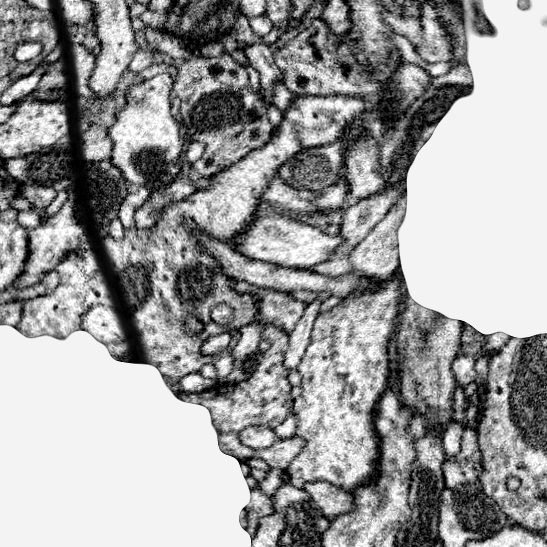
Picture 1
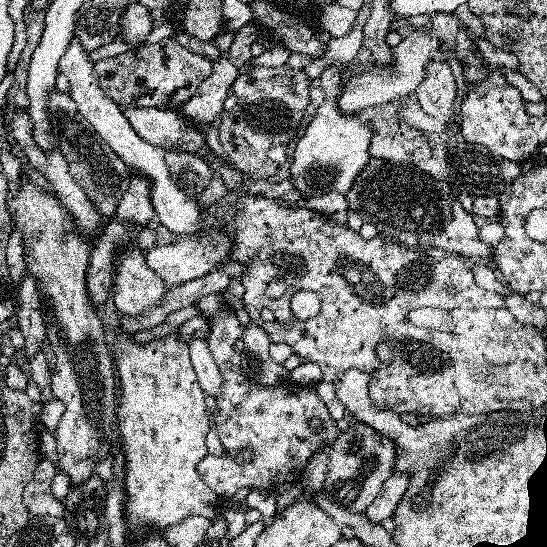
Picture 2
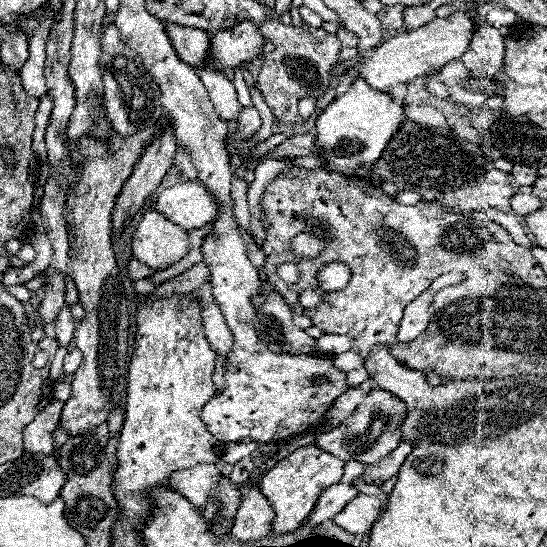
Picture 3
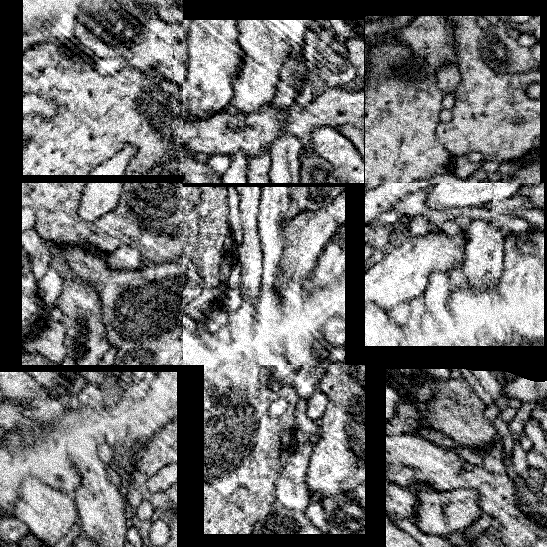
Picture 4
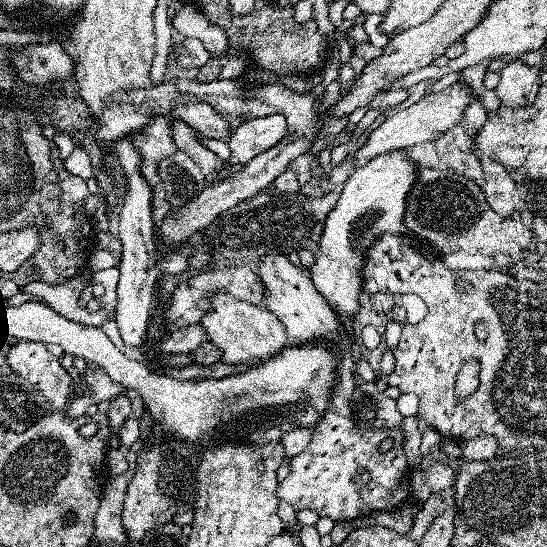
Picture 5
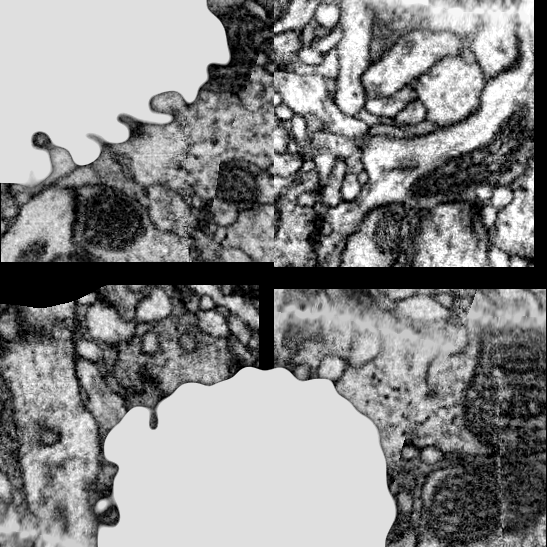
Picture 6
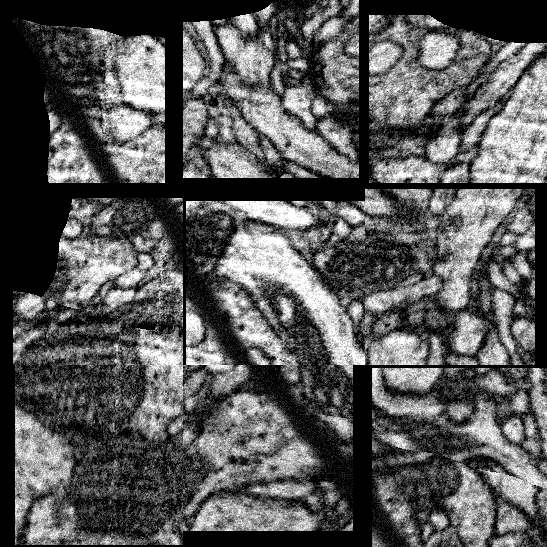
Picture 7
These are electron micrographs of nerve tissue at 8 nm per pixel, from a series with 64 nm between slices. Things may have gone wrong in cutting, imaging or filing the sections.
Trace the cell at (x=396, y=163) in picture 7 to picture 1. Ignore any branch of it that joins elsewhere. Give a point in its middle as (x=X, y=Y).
(x=260, y=58)

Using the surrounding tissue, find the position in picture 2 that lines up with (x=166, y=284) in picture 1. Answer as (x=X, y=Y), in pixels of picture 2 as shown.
(x=321, y=268)

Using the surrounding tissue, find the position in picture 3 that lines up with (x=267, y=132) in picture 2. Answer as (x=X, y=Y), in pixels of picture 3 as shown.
(x=302, y=87)

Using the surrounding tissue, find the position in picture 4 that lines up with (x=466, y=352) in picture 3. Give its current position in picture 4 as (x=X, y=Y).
(x=164, y=235)

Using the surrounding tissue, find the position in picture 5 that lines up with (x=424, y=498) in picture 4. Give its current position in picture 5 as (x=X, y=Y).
(x=244, y=128)

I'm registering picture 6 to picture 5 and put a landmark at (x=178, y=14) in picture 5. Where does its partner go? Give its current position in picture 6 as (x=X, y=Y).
(x=95, y=314)

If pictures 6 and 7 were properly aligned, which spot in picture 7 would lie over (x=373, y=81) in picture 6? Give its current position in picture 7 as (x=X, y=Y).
(x=469, y=334)

